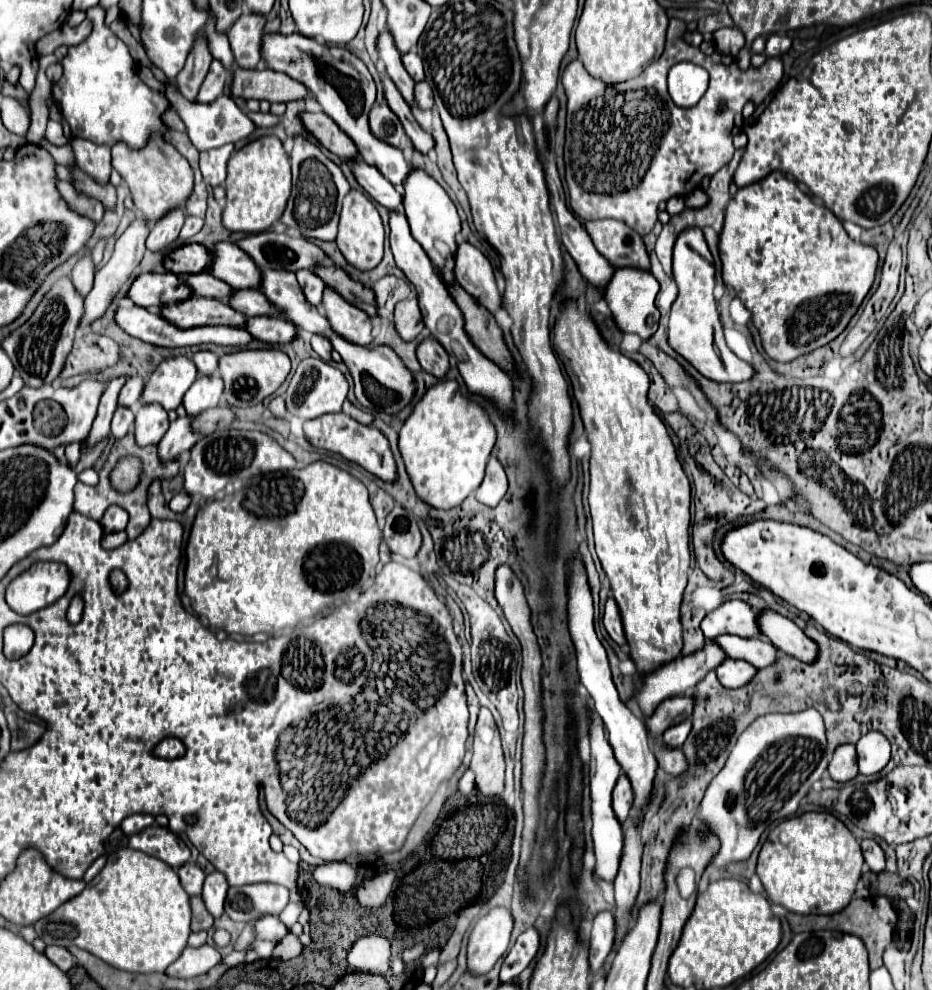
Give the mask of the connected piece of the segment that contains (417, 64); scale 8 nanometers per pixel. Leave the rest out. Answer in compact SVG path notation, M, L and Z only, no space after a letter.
M410 51L410 53L402 55L402 63L404 63L406 71L410 73L410 77L412 77L412 79L416 79L416 83L424 79L424 69L422 69L422 59L418 59L418 55L416 55L414 51Z

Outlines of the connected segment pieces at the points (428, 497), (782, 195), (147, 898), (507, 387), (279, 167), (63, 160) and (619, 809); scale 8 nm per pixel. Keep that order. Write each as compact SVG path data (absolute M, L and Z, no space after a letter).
M442 379L428 387L424 397L400 429L400 453L412 485L420 499L438 509L450 509L476 491L484 479L486 459L496 443L496 429L488 411L470 397L462 395L452 379Z
M774 171L762 181L738 189L726 207L720 233L724 283L736 291L738 299L752 313L752 323L762 337L766 355L780 363L790 363L834 341L868 295L878 267L878 251L860 239L852 241L844 231L846 221L824 207L814 193L812 196L802 193L786 174Z
M120 847L108 855L104 869L86 885L80 895L66 901L54 913L42 917L38 923L34 923L34 929L46 945L76 945L112 965L114 969L130 973L162 973L180 957L186 947L190 935L190 897L182 889L180 879L172 867L166 867L166 863L142 851Z
M390 211L390 247L392 247L398 269L402 269L402 273L408 277L408 281L418 291L418 305L420 305L426 329L430 331L430 335L434 339L438 339L442 343L442 347L452 357L456 357L460 375L464 377L468 391L490 397L502 411L508 411L512 407L512 383L510 383L508 375L494 361L486 359L482 355L482 351L478 351L470 343L470 339L466 339L466 331L462 331L462 315L458 315L454 301L450 299L450 295L446 295L446 287L442 287L442 281L438 281L438 277L434 275L434 265L432 265L430 257L418 245L418 241L410 235L410 227L404 217L404 211Z
M274 135L258 137L238 149L228 161L226 187L226 209L222 215L224 227L242 233L266 231L274 221L280 219L286 201L290 197L290 159L282 143Z
M44 139L40 143L40 147L44 147L52 155L52 159L54 159L54 171L56 171L56 163L64 165L67 168L73 167L76 164L75 155L70 143L64 146L58 146L52 145L48 139Z
M620 775L618 783L614 787L614 793L612 793L612 809L614 809L614 815L620 821L620 825L624 825L628 821L632 803L634 803L634 793L632 793L630 781L624 775Z

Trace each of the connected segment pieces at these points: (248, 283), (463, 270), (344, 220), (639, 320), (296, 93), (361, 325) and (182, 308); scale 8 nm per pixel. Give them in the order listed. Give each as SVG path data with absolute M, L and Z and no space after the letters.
M220 241L212 247L212 263L206 269L216 279L230 283L232 289L256 289L258 287L258 267L238 245Z
M460 241L454 253L454 277L490 313L500 307L502 297L496 289L490 261L482 255L480 249L466 241Z
M350 191L346 195L346 199L344 199L336 245L342 251L344 259L352 267L356 267L358 271L372 271L382 261L382 255L384 255L384 227L382 227L382 219L380 219L376 207L372 205L372 201L362 191Z
M618 267L614 271L614 277L604 287L602 299L606 301L616 327L622 333L636 333L640 339L648 339L648 335L654 335L658 329L660 311L654 305L654 299L658 295L658 281L650 271L642 271L636 267Z
M234 69L232 85L230 85L232 99L256 99L256 101L270 101L270 103L288 103L298 99L308 99L306 87L302 83L290 79L288 75L264 69L264 71L240 71Z
M328 287L324 291L322 307L334 333L354 345L366 347L372 343L372 321L362 309L346 303L336 291L330 291Z
M192 295L192 299L186 299L182 303L164 305L160 309L160 315L174 323L176 327L190 329L200 325L230 325L230 327L242 327L246 317L226 303L218 299L202 299Z

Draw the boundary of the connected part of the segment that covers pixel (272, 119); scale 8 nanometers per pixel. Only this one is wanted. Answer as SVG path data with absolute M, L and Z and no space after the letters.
M246 111L246 115L248 115L254 123L258 123L258 127L274 127L276 123L280 123L280 117L270 115L270 113L250 113L250 111Z

